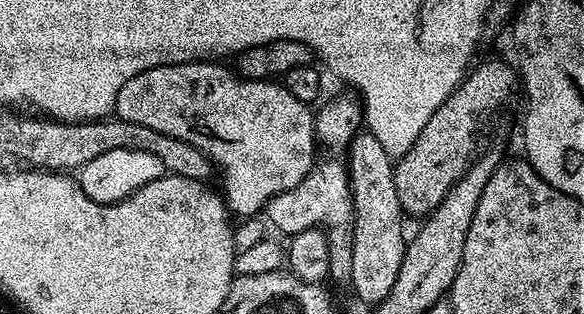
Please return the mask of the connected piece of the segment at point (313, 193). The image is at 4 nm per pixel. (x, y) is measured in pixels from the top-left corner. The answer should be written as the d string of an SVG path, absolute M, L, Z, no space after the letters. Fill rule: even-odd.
M345 95L330 105L318 108L314 116L314 131L319 154L314 158L312 170L295 187L269 199L263 210L266 222L281 231L285 237L314 228L326 229L329 238L328 253L333 252L333 249L349 253L350 268L354 254L354 203L353 193L350 191L348 164L345 160L348 147L362 123L363 107L354 96L351 98Z

